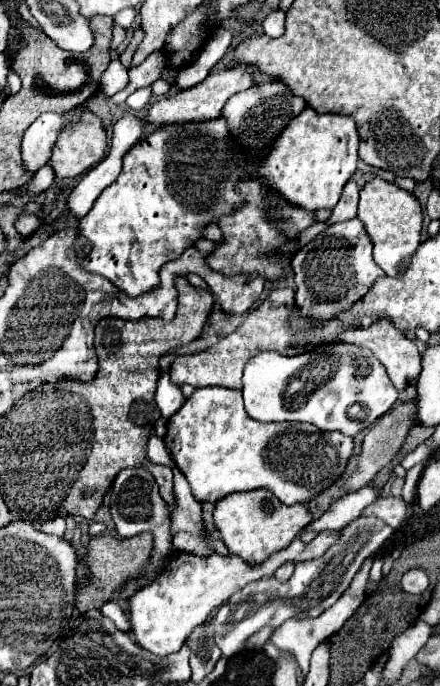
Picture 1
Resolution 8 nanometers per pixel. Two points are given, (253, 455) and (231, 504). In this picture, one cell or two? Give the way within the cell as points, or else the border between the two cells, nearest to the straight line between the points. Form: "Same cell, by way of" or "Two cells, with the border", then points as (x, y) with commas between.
Two cells, with the border (216, 504), (226, 495), (261, 488), (272, 491), (286, 505), (307, 504)

